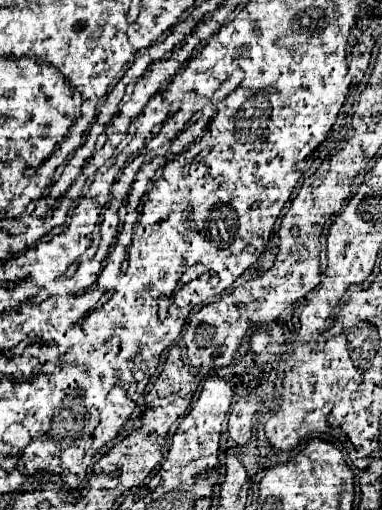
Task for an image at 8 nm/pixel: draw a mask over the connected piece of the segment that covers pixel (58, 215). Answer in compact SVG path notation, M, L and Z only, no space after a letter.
M58 207L53 211L53 215L49 218L48 222L46 222L46 233L48 232L48 230L50 231L53 227L62 226L65 223L67 218L67 209L66 211L63 210L65 209Z

